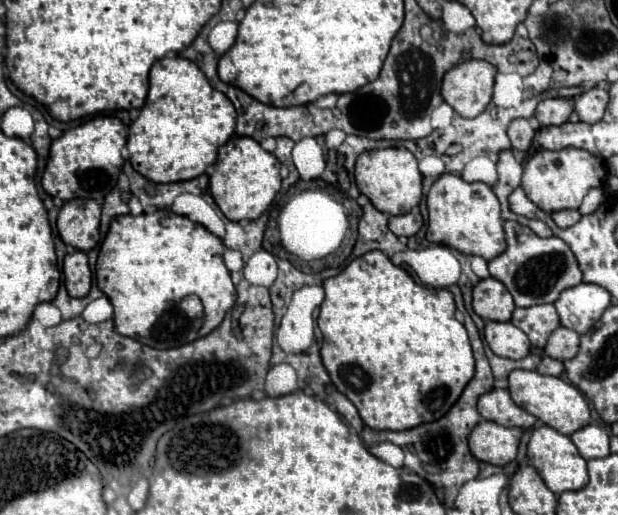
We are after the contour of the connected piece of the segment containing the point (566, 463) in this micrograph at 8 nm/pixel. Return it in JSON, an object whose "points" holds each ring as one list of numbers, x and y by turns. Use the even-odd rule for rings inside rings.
{"points":[[539,426,533,430,531,440,527,444,527,460,529,464,539,472,547,488,555,494,563,494,567,490,581,490,587,486,589,476,587,476,587,462,581,458,577,452,575,444,569,440,569,436,549,428,549,426]]}

